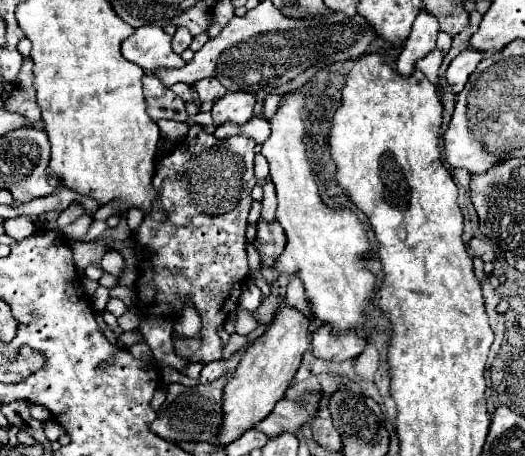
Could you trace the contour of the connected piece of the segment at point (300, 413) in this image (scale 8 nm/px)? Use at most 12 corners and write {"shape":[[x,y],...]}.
{"shape":[[319,397],[281,399],[255,429],[267,437],[297,433],[319,409]]}

